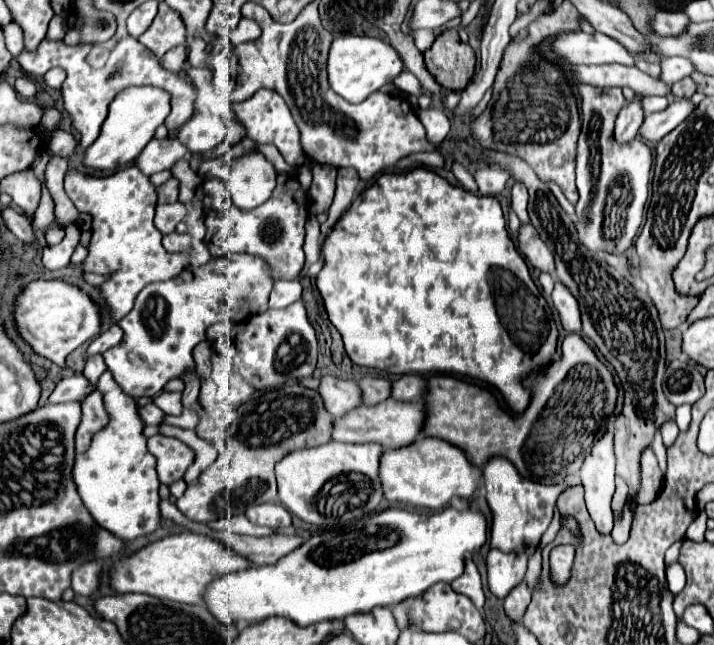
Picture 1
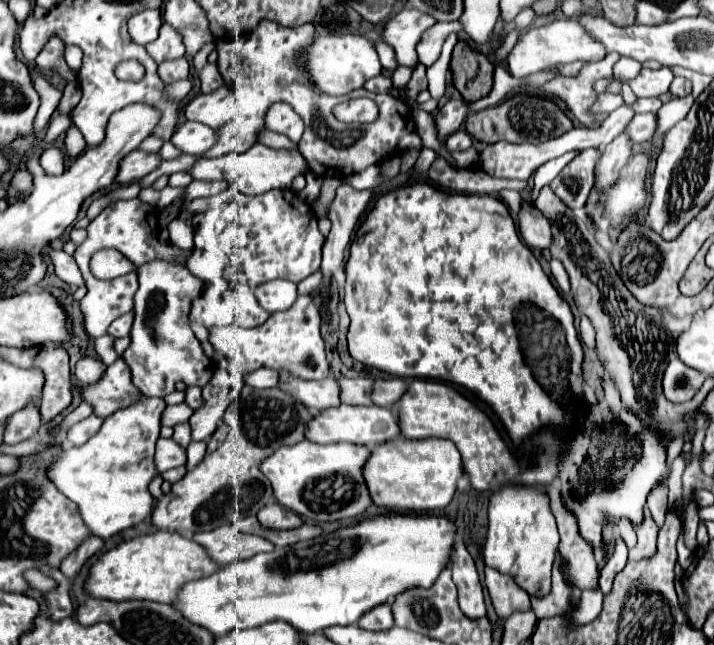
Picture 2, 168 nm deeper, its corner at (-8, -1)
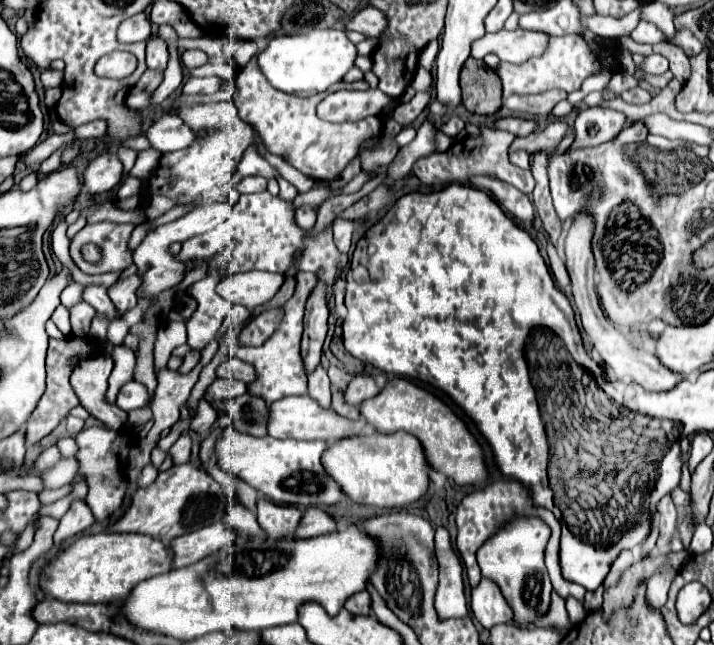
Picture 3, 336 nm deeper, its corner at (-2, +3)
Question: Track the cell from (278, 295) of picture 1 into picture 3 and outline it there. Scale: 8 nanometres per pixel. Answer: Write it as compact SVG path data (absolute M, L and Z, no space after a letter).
M262 270L232 274L228 278L232 304L242 304L248 310L262 306L278 292L282 282L284 282L282 274L270 274L270 272L262 272Z

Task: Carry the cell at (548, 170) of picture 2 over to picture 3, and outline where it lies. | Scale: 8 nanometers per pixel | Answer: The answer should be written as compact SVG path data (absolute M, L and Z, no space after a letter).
M606 106L580 110L574 120L574 128L576 128L574 148L598 146L602 142L614 140L614 136L622 130L624 122L626 122L626 116L622 112Z

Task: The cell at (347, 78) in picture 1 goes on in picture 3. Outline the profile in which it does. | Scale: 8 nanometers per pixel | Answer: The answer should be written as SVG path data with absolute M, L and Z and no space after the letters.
M310 30L294 36L274 36L266 48L256 56L260 72L266 80L288 94L312 96L326 92L328 86L342 80L342 76L354 66L356 46L346 38L344 30Z

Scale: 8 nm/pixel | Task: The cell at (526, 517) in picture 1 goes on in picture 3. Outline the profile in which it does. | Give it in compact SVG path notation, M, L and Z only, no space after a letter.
M540 518L510 520L490 542L478 550L478 566L482 576L496 582L502 596L508 600L514 622L518 626L532 626L538 618L546 616L550 608L552 584L544 566L544 548L550 538L550 528Z

